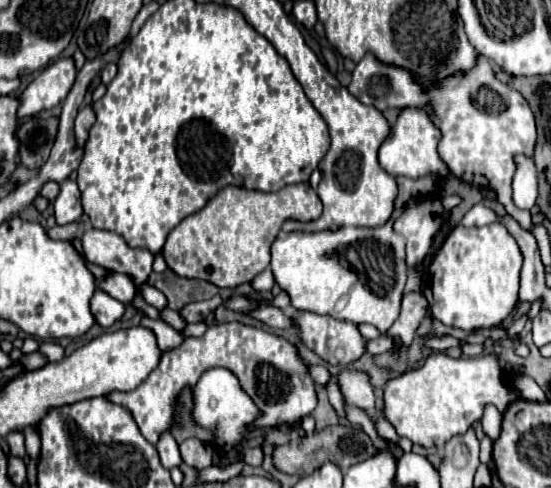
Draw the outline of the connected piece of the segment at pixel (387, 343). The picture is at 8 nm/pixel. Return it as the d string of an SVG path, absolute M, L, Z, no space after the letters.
M379 336L379 338L367 342L367 352L369 352L369 354L391 352L393 348L395 348L395 340L393 340L393 336Z

